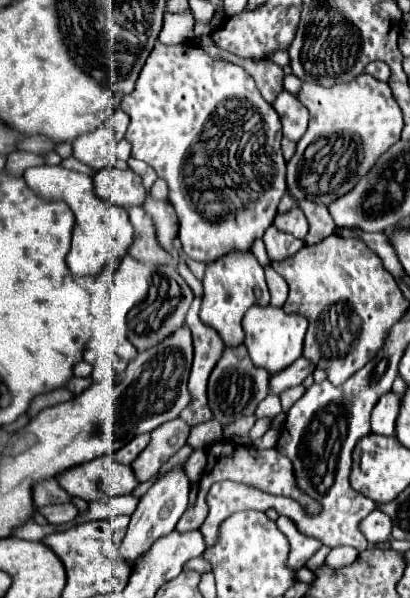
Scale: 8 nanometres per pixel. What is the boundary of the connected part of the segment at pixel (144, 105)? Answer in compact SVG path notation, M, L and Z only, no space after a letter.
M193 42L187 44L179 44L179 46L163 46L163 44L155 44L155 48L151 50L139 78L135 84L135 90L127 96L123 96L121 100L121 108L131 116L131 124L127 128L125 140L131 144L131 156L137 160L143 160L147 164L151 164L157 172L159 178L163 178L169 186L169 202L175 208L177 216L179 216L179 240L183 244L183 252L203 264L211 264L215 260L219 260L221 256L229 254L229 252L249 252L253 242L257 238L261 238L265 234L265 230L273 224L275 214L277 214L277 206L281 196L287 192L285 186L285 160L281 154L281 120L277 116L277 112L273 110L273 106L269 102L263 100L263 96L259 94L253 78L239 66L225 62L225 60L213 60L209 54L205 54L201 48L195 48Z

